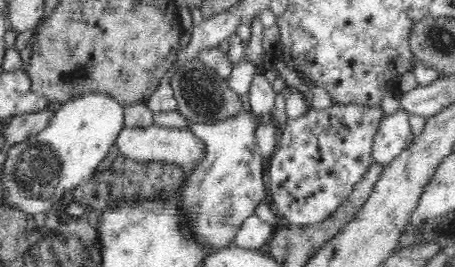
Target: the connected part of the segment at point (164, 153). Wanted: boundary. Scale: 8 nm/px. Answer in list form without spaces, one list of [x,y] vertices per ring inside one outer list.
[[[155,124],[147,128],[125,127],[117,137],[116,145],[121,155],[127,158],[137,161],[169,161],[188,170],[192,170],[207,155],[205,142],[190,130],[163,128]]]

